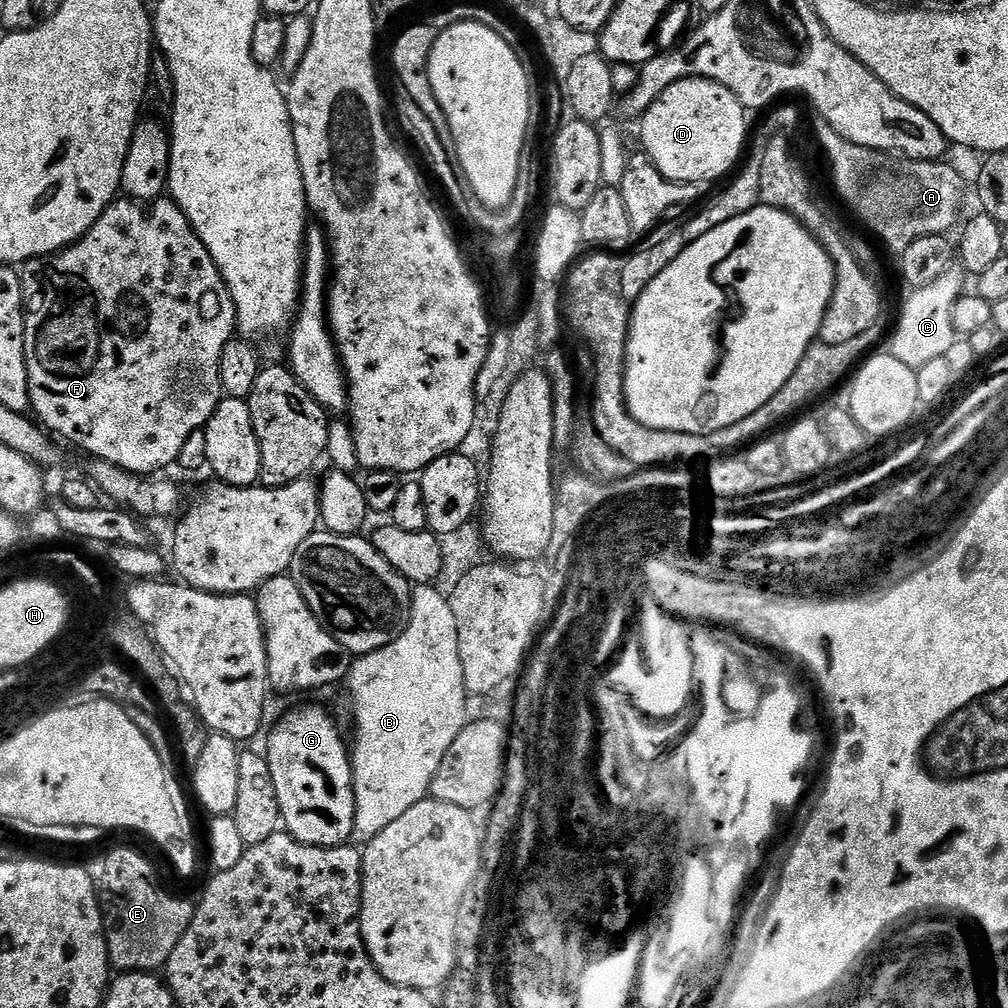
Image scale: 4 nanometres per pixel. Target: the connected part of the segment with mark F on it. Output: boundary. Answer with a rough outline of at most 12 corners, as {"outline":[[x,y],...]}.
{"outline":[[171,198],[25,260],[31,411],[137,476],[222,399],[236,307]]}

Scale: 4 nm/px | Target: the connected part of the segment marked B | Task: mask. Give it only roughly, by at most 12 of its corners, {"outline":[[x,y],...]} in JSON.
{"outline":[[415,585],[406,630],[347,674],[355,835],[431,793],[466,723],[457,622]]}

